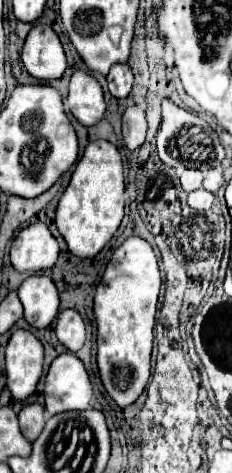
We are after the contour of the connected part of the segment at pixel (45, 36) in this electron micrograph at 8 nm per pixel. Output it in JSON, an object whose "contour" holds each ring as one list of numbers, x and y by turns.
{"contour":[[33,25,23,45,21,61,27,73,39,81,61,79,67,67,59,35,49,25]]}

